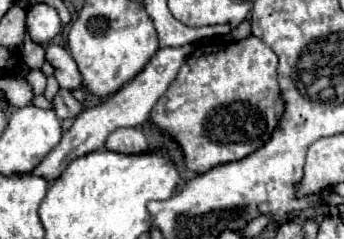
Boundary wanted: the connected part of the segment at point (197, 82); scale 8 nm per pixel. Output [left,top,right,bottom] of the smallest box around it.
[150,35,284,173]

